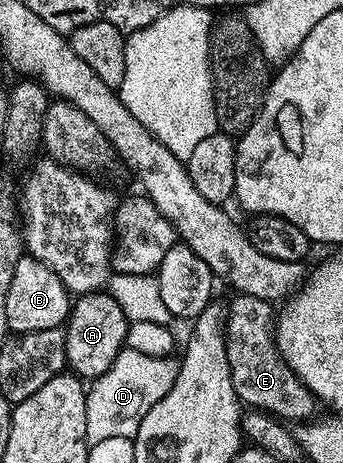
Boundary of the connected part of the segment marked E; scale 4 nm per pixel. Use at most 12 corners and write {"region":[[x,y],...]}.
{"region":[[272,302],[226,311],[233,391],[252,410],[310,422],[317,398],[275,345]]}

